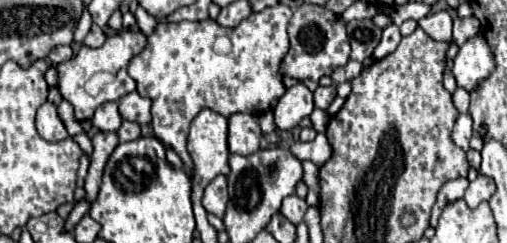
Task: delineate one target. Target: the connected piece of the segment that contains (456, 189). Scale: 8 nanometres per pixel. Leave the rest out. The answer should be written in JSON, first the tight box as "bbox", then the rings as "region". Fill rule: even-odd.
{"bbox":[431,179,469,227],"region":[[[453,179],[441,187],[441,191],[437,195],[437,203],[433,205],[433,213],[431,213],[431,227],[437,225],[437,219],[439,219],[441,211],[445,209],[445,205],[451,205],[453,201],[459,201],[463,197],[467,185],[469,185],[467,179]]]}

